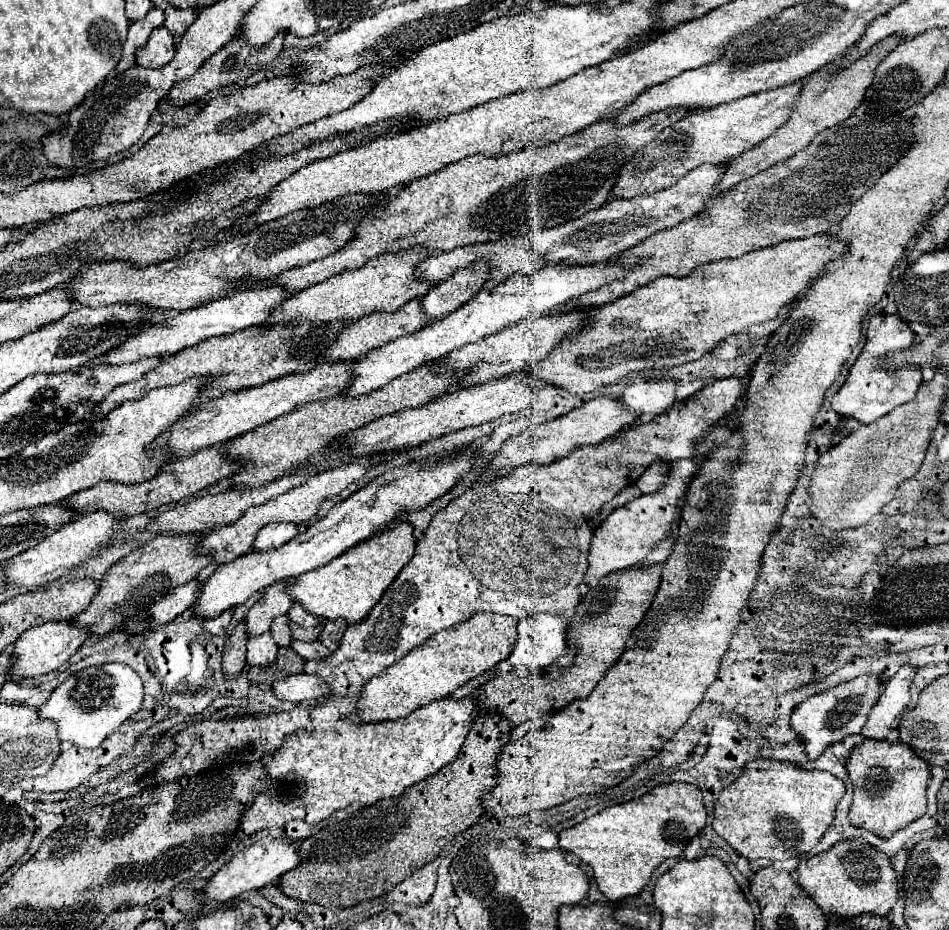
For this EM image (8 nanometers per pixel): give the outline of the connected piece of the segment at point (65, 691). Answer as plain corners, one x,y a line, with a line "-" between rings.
105,663
105,665
97,665
97,667
87,667
81,669
79,673
67,677
47,699
45,705
39,707
39,715
45,719
53,719
59,725
59,735
61,741
71,741
79,747
99,747
109,735
113,735
127,719
131,719
143,703
143,681
137,675
137,671
133,671
129,665
123,663

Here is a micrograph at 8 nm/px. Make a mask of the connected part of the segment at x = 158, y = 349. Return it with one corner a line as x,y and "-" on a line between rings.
271,285
271,287
243,289
229,297
215,299
211,303
203,303
199,307
181,311
173,319
165,319
157,325
151,325
141,335
135,335
133,339
129,339
129,343
123,343
121,347
117,347
117,351
109,351
109,355
101,357
99,363
133,363
133,361
149,357
149,355
173,355
185,347
197,345
209,337
229,335
233,331
239,331
239,329
245,329
251,325
261,325
261,323
269,321
269,315
273,315
273,307
279,307
291,295
293,293
289,293
283,285

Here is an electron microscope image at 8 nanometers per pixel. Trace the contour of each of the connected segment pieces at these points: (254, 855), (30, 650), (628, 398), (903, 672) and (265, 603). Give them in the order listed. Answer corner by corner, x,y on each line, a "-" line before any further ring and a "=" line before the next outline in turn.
279,837
279,839
261,839
257,843
253,843
251,847
239,851
205,887
205,897
207,903
217,905
217,903
225,903
231,897
237,897
245,891
251,889
261,889
269,883
273,883
275,879
279,879
281,875
285,875
287,871
291,871
293,867
297,867
301,863
301,853
297,851
297,843
291,841
289,837
=
49,621
45,625
25,631
25,635
21,635
13,645
13,655
17,657
17,663
11,669
11,679
37,677
61,667
75,655
75,651
83,645
87,637
89,637
89,631
81,625
75,625
73,621
53,621
53,623
=
635,379
623,393
623,403
629,413
635,413
635,425
647,423
665,413
675,403
675,385
667,381
=
903,665
885,685
881,691
879,701
869,713
869,719
861,731
867,739
885,739
893,721
905,711
911,699
911,683
917,673
917,667
=
283,581
281,583
273,583
263,599
259,599
247,613
245,617
245,631
247,631
247,637
251,639
253,635
263,635
265,631
269,631
269,625
275,617
283,615
289,611
289,607
293,605
293,601
289,599
289,595
285,595
285,589
283,589

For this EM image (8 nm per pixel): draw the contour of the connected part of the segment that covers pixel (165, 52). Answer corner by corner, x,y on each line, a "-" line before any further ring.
157,27
153,29
149,43
141,51
137,51
137,65
145,69
157,69
169,63
173,55
175,55
173,35
165,27

